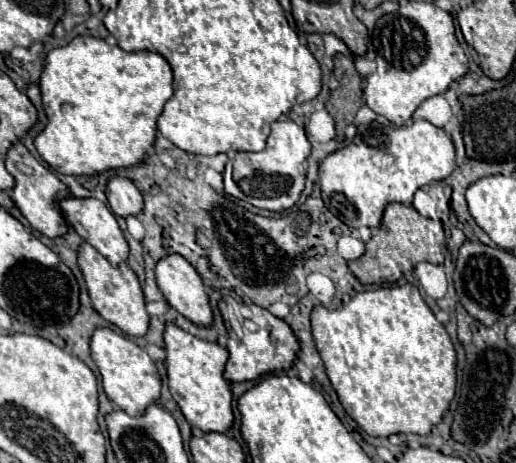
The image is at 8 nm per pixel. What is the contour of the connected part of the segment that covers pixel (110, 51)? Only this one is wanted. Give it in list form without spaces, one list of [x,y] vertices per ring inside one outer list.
[[[76,36],[66,46],[46,54],[40,92],[48,122],[34,140],[38,154],[60,174],[96,176],[96,172],[124,168],[144,160],[146,150],[156,138],[156,120],[162,114],[164,104],[172,98],[174,88],[170,64],[160,54],[148,50],[124,52],[118,46],[108,46],[100,38]]]

